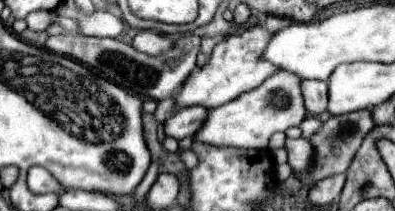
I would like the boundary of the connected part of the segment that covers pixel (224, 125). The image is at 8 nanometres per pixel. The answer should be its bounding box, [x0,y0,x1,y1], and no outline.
[194,71,306,149]

